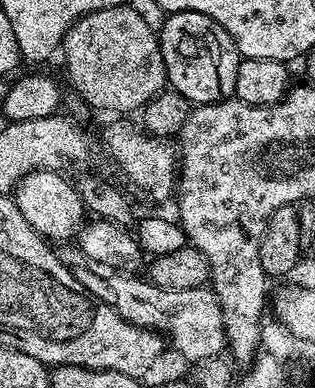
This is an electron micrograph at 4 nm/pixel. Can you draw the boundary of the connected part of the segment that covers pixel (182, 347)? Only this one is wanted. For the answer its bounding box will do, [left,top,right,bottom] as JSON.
[57,244,226,364]

